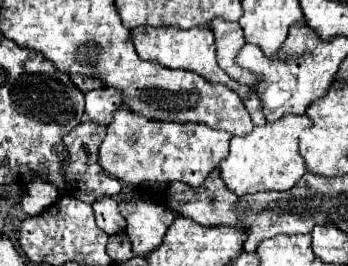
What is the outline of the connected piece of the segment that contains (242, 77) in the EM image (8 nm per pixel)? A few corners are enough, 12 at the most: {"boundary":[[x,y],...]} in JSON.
{"boundary":[[223,19],[211,23],[219,67],[239,83],[253,75],[235,63],[245,43],[241,25]]}

